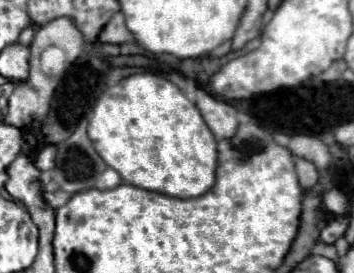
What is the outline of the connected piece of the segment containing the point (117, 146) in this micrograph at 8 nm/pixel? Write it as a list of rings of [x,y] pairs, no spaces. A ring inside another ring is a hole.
[[[143,72],[127,76],[115,86],[109,86],[93,108],[87,134],[107,166],[119,172],[123,180],[121,184],[133,184],[173,198],[197,198],[209,192],[215,184],[215,172],[219,164],[217,140],[207,128],[203,116],[199,116],[197,106],[163,76]]]

